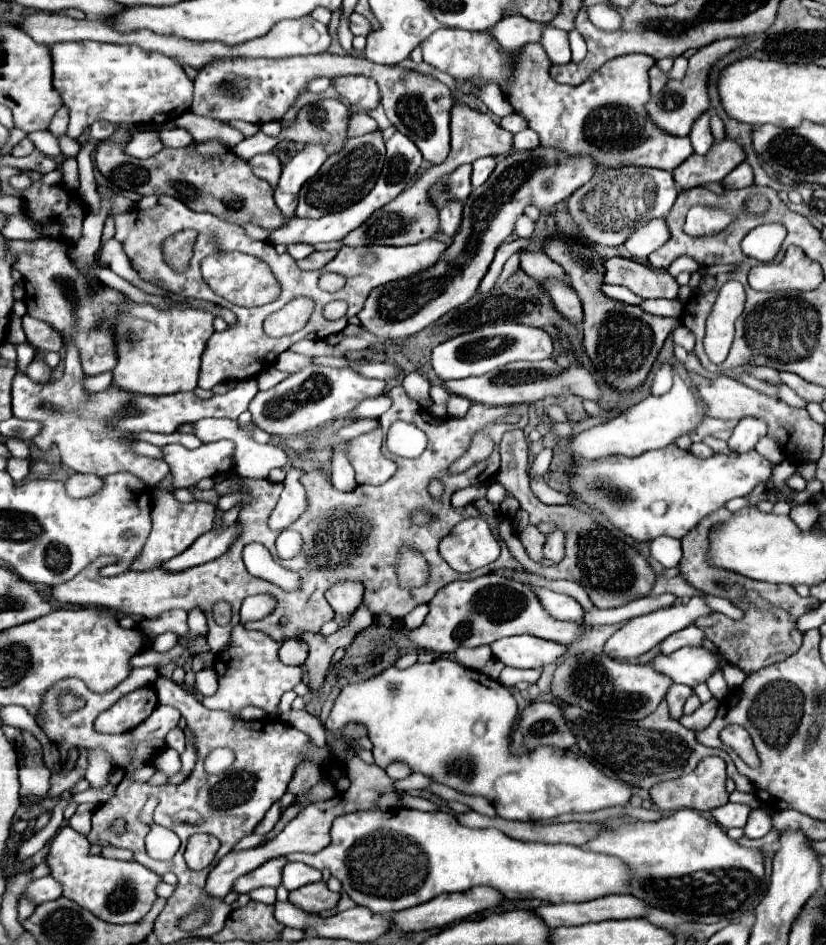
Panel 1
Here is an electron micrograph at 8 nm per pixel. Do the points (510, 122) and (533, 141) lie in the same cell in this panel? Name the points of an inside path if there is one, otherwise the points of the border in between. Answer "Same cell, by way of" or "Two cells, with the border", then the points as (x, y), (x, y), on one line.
Two cells, with the border (514, 134), (517, 134), (519, 133), (519, 131), (528, 128)

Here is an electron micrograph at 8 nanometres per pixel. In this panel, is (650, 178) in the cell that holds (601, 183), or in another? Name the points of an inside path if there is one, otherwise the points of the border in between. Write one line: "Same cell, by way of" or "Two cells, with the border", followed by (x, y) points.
Same cell, by way of (625, 182)

